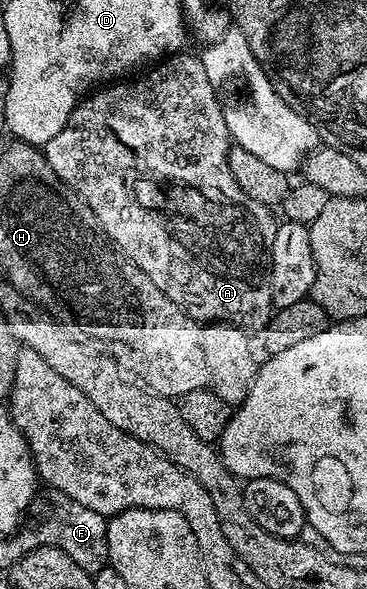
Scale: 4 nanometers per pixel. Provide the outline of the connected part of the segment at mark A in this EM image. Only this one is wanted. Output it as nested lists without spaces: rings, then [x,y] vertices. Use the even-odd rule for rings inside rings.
[[[171,55],[142,74],[147,74],[147,76],[142,76],[139,80],[127,79],[125,82],[114,82],[109,86],[102,86],[91,91],[89,95],[79,100],[64,130],[60,130],[60,134],[56,134],[56,138],[52,138],[52,142],[44,146],[46,161],[48,166],[52,166],[52,170],[56,170],[58,179],[63,180],[93,210],[102,231],[106,233],[106,239],[134,267],[139,268],[168,299],[176,302],[189,316],[193,316],[199,322],[225,322],[236,325],[247,334],[258,334],[265,328],[275,311],[270,289],[270,251],[274,235],[278,233],[279,221],[274,220],[274,212],[269,207],[253,201],[237,185],[236,178],[229,169],[232,141],[226,125],[223,105],[218,105],[218,98],[214,94],[216,86],[211,83],[197,55],[182,55]]]

